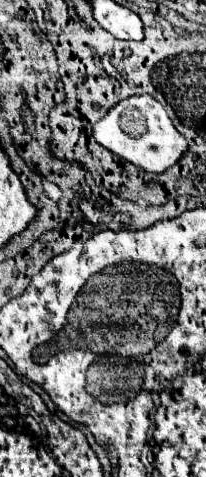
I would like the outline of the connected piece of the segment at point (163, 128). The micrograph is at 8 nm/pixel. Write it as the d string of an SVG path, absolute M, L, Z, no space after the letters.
M147 94L129 96L119 104L115 104L107 112L107 116L93 126L93 134L95 134L95 140L101 146L105 146L109 152L135 164L137 168L143 168L155 174L161 174L167 168L171 168L189 148L187 138L177 132L165 108L153 96L147 96Z

